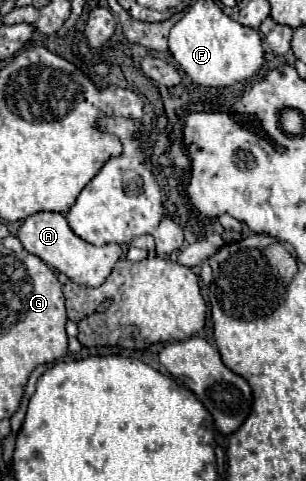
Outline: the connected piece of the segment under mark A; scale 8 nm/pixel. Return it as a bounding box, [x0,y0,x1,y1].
[17,213,123,287]

